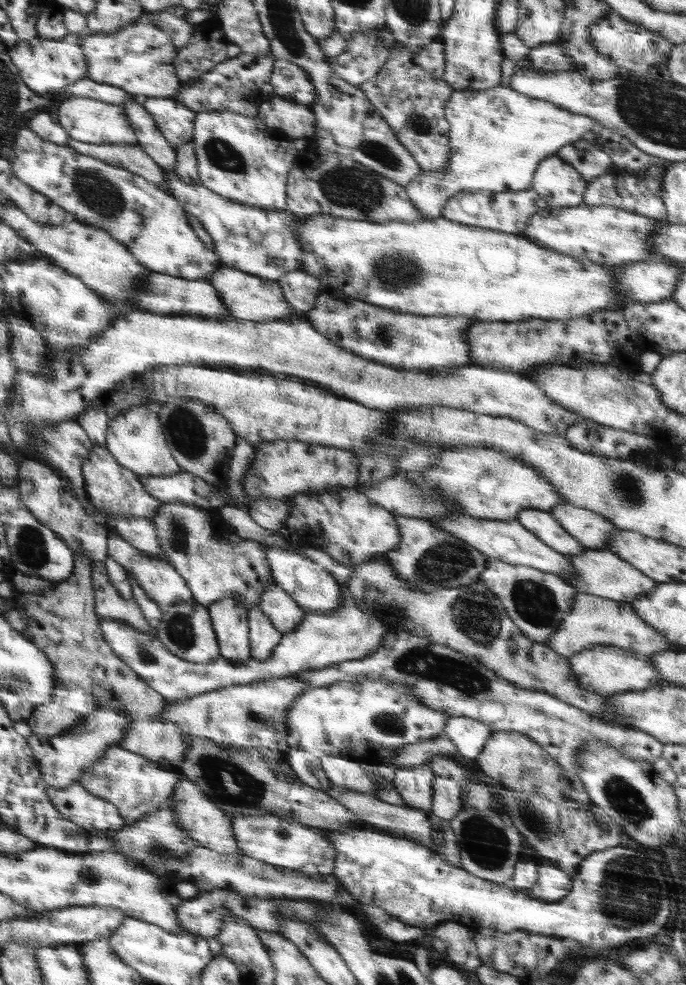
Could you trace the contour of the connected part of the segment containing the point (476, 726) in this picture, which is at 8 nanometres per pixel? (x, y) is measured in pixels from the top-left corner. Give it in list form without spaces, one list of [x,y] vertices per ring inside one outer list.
[[[450,717],[442,735],[456,746],[458,753],[473,762],[492,736],[492,728],[468,717]]]

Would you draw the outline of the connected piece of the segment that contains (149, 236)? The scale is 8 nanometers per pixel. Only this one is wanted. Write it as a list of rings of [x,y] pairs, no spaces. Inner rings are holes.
[[[28,125],[20,128],[7,158],[18,180],[50,197],[66,212],[74,213],[77,222],[104,230],[150,271],[190,281],[208,281],[221,268],[218,254],[200,241],[178,201],[137,173],[84,156],[66,143],[59,145],[42,139]]]

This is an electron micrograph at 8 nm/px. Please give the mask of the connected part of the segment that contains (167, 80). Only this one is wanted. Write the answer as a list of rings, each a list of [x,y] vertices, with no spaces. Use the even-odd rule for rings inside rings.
[[[144,10],[134,24],[118,30],[119,32],[114,35],[88,32],[81,44],[82,51],[86,53],[86,60],[89,60],[86,77],[122,88],[144,99],[147,97],[174,99],[178,88],[182,86],[174,68],[177,50],[164,30],[158,24],[152,23],[154,16],[153,12]]]

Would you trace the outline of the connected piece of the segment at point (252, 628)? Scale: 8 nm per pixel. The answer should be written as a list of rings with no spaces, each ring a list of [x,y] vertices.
[[[258,605],[248,608],[248,626],[251,658],[260,662],[268,660],[281,640],[281,633],[272,626]]]

